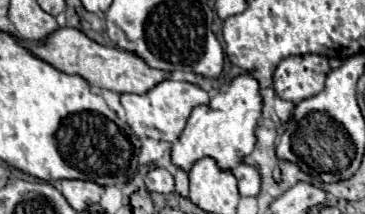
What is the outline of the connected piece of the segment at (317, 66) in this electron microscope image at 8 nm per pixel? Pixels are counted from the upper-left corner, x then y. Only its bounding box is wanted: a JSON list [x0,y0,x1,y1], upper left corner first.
[274,54,330,102]

